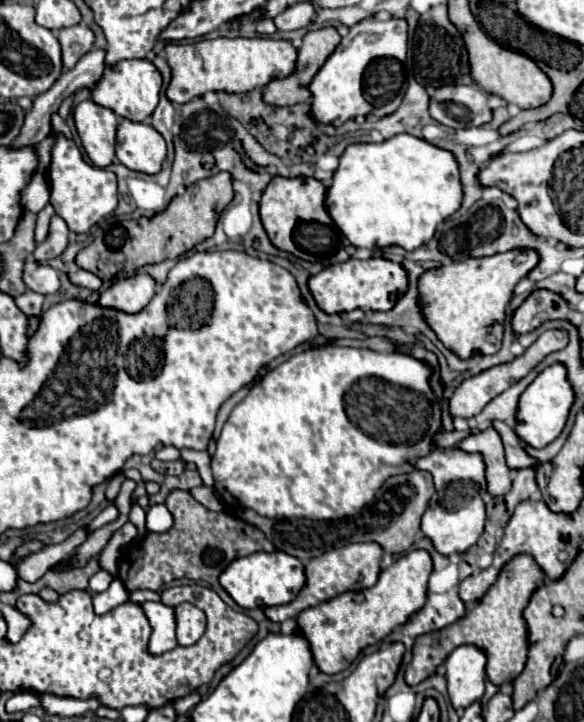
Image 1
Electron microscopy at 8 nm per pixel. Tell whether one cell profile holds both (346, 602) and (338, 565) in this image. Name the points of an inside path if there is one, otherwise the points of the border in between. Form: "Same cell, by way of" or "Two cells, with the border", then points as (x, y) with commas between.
Two cells, with the border (296, 619), (305, 609), (316, 607), (319, 603), (333, 599), (333, 597), (341, 593), (361, 591), (361, 589), (373, 587), (377, 583), (382, 570)

